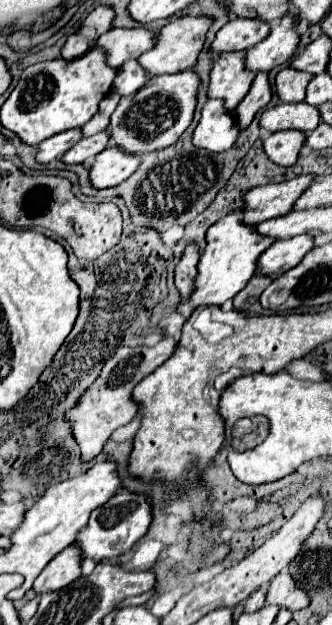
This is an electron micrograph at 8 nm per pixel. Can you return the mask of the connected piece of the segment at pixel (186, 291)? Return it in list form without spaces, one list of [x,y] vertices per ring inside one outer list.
[[[188,243],[182,251],[182,257],[174,269],[174,285],[180,291],[182,297],[190,295],[192,285],[194,285],[194,277],[196,277],[196,265],[198,265],[200,253],[198,253],[198,245],[196,243]]]

